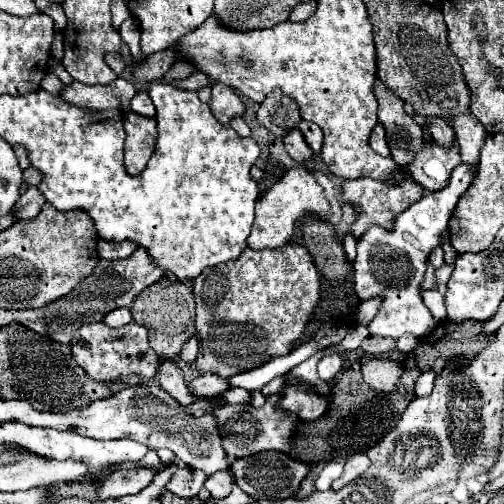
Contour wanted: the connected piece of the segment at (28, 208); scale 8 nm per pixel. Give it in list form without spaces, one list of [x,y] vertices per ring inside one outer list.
[[[29,186],[21,194],[19,202],[15,204],[15,214],[17,214],[17,218],[35,218],[43,204],[45,204],[45,200],[43,200],[43,194],[37,190],[37,186]]]

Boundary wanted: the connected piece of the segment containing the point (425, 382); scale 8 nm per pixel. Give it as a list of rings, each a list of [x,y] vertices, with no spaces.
[[[423,372],[419,376],[419,380],[415,382],[415,394],[417,396],[429,396],[433,390],[433,380],[435,380],[433,372]]]

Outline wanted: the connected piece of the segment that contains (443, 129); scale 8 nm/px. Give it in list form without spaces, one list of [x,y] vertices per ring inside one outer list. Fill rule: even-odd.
[[[427,118],[427,124],[429,124],[429,132],[435,142],[443,144],[445,148],[453,148],[457,144],[453,126],[449,122],[445,122],[443,118]]]

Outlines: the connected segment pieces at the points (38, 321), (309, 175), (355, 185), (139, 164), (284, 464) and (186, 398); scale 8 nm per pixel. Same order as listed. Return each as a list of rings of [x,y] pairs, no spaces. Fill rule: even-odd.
[[[137,248],[129,258],[125,260],[99,260],[97,268],[87,276],[77,288],[73,288],[67,296],[55,300],[53,304],[45,308],[31,308],[31,310],[17,310],[17,322],[25,324],[29,330],[49,336],[55,342],[69,344],[73,332],[91,322],[101,322],[103,316],[115,308],[131,306],[133,298],[147,286],[151,286],[155,280],[159,280],[163,272],[151,264],[151,256],[147,256],[145,248]]]
[[[297,164],[291,170],[287,170],[279,182],[275,182],[267,192],[263,192],[259,196],[259,200],[255,204],[255,222],[251,226],[247,246],[253,250],[285,246],[293,236],[295,222],[299,218],[303,218],[305,214],[317,214],[317,216],[329,220],[331,206],[329,206],[323,186],[315,180],[315,174],[309,168],[305,168],[303,164]]]
[[[361,178],[361,180],[347,180],[345,182],[345,202],[343,202],[343,218],[337,226],[339,234],[345,234],[349,230],[353,230],[355,238],[359,238],[371,224],[383,226],[383,228],[391,228],[393,218],[403,212],[405,208],[409,208],[413,202],[419,200],[419,196],[423,196],[423,188],[411,180],[405,180],[403,186],[391,186],[391,184],[383,184],[371,178]],[[351,204],[357,204],[357,208],[353,208]]]
[[[129,112],[123,120],[125,128],[125,168],[131,176],[139,174],[153,150],[155,150],[155,140],[157,140],[157,122],[155,118],[139,116],[137,112]]]
[[[263,450],[263,452],[251,454],[251,456],[233,460],[231,470],[233,470],[233,476],[235,476],[237,486],[243,492],[247,492],[249,496],[253,496],[253,498],[257,498],[261,502],[271,502],[271,500],[283,500],[283,498],[295,496],[297,490],[299,490],[301,480],[309,474],[311,466],[307,462],[301,462],[301,460],[291,458],[285,452],[279,452],[279,450]]]
[[[163,360],[161,362],[161,368],[159,368],[159,386],[163,390],[167,390],[181,406],[187,406],[187,404],[197,400],[195,396],[191,396],[191,392],[185,386],[183,370],[179,366],[175,366],[173,360]]]

